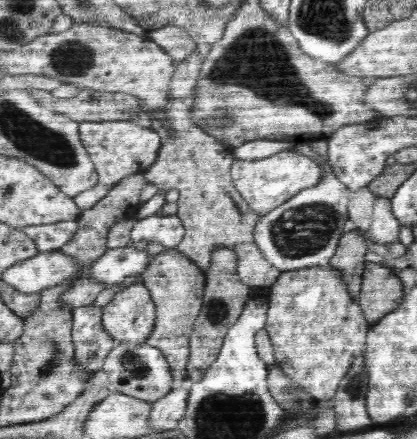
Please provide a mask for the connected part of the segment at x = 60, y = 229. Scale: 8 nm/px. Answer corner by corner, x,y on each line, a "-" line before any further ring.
77,220
59,221
46,225
30,225
22,231
33,239
37,251
46,253
59,250
76,235
79,225

